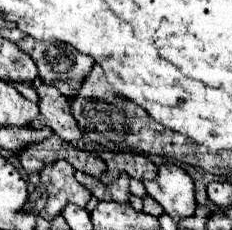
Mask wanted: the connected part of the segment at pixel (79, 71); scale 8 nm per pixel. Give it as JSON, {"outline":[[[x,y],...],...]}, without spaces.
{"outline":[[[24,37],[18,41],[18,47],[34,59],[40,79],[54,85],[68,99],[76,95],[84,75],[88,75],[94,65],[92,57],[82,55],[72,45],[62,41],[38,41]]]}

